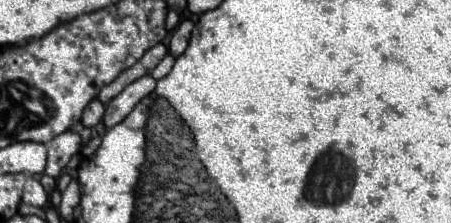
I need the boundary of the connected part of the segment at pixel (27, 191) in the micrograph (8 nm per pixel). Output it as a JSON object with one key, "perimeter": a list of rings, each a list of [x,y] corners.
{"perimeter":[[[27,177],[27,185],[25,185],[22,195],[22,203],[35,207],[43,207],[47,203],[47,191],[43,189],[43,185],[39,181],[35,181],[33,177]]]}

